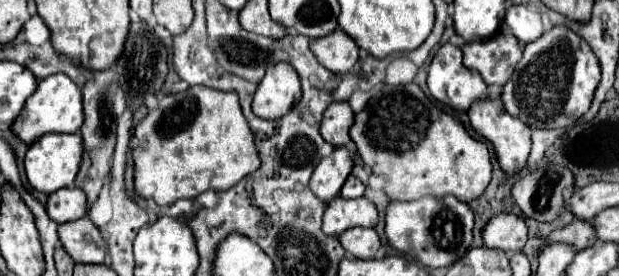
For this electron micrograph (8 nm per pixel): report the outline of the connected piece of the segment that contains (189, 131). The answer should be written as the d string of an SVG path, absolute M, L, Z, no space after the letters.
M203 85L189 87L179 95L165 95L159 107L149 109L135 129L139 145L133 149L133 183L141 199L153 199L157 205L171 205L179 199L193 199L207 189L227 191L239 179L253 173L259 167L257 149L253 145L253 133L241 113L235 93L221 93L205 89Z

